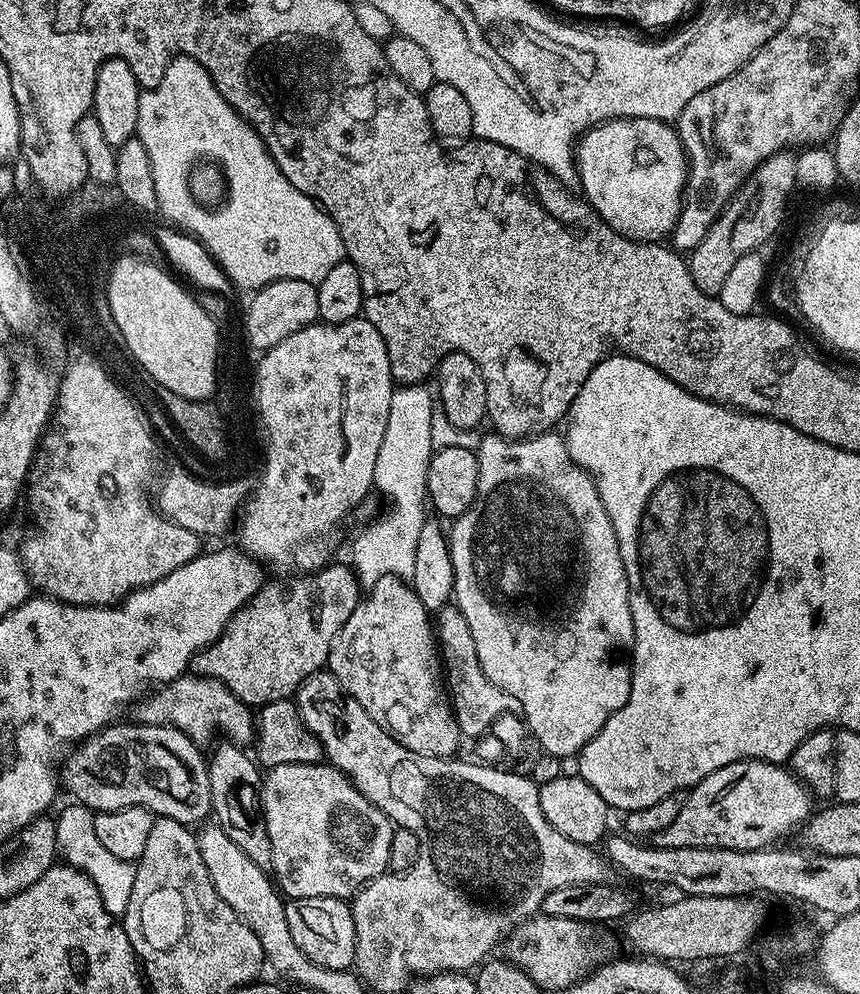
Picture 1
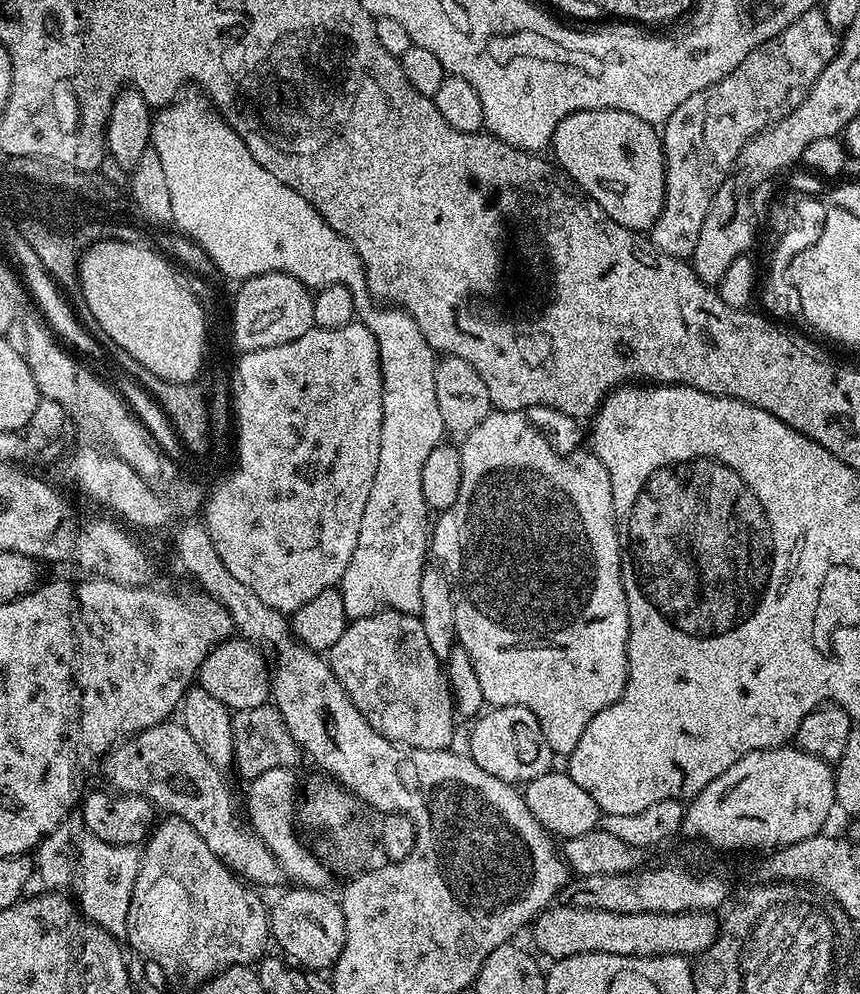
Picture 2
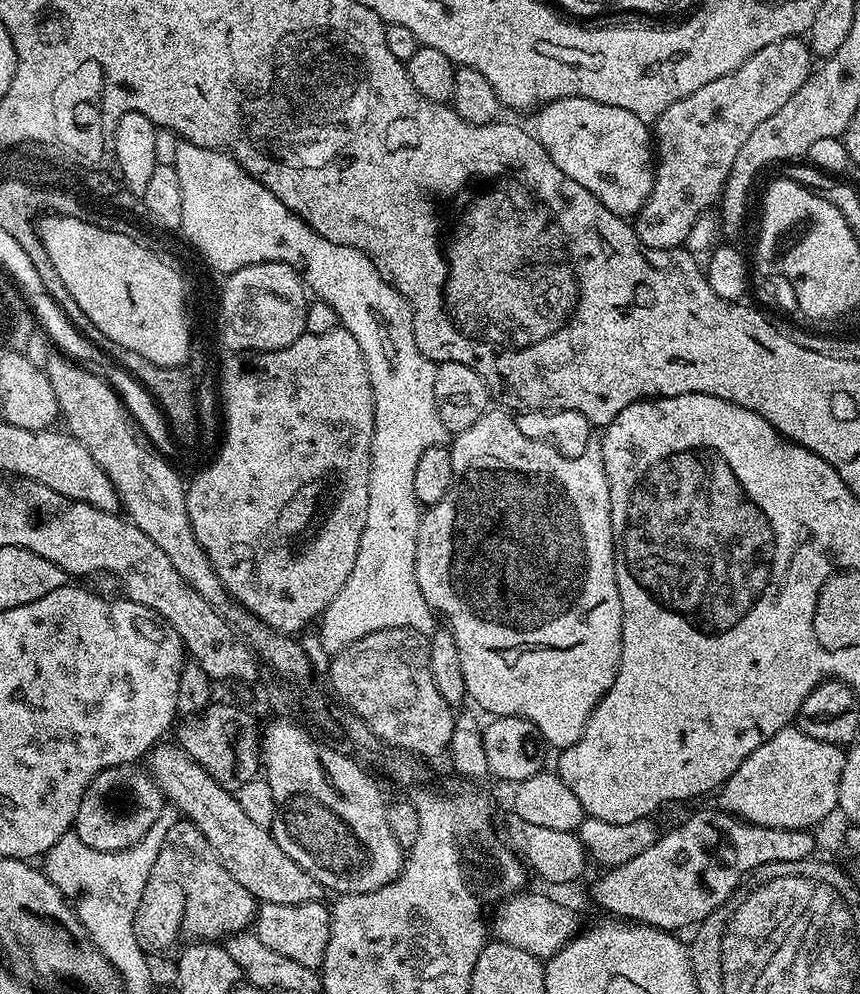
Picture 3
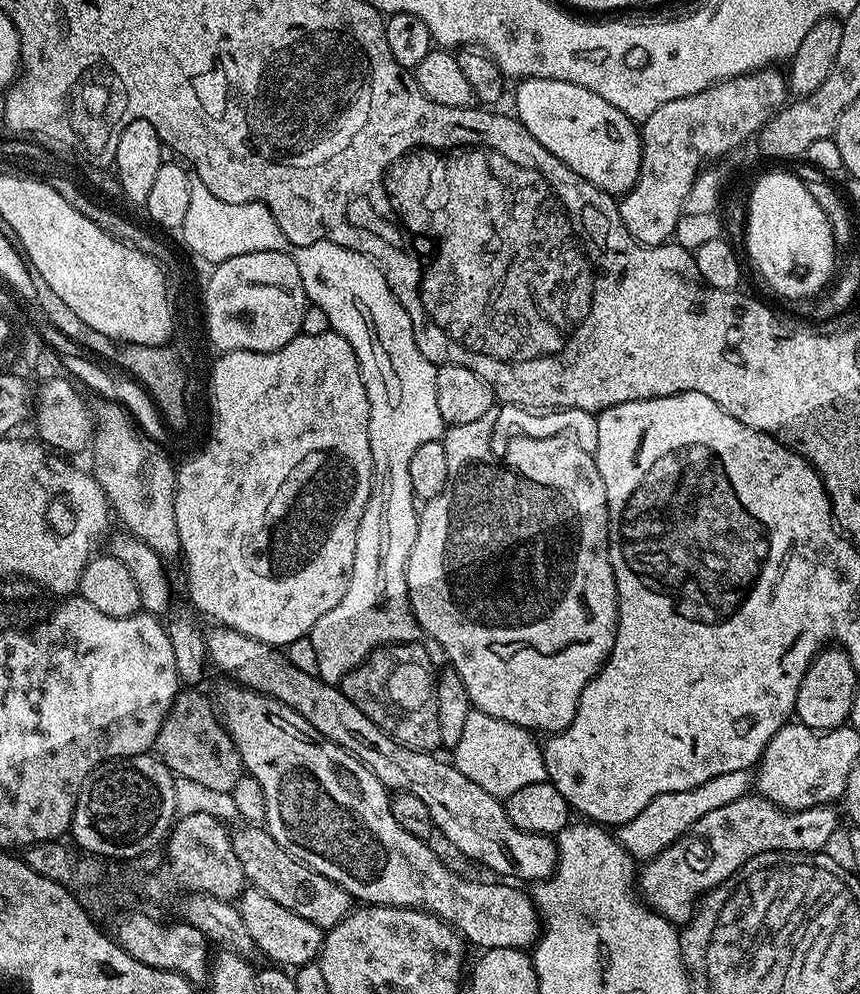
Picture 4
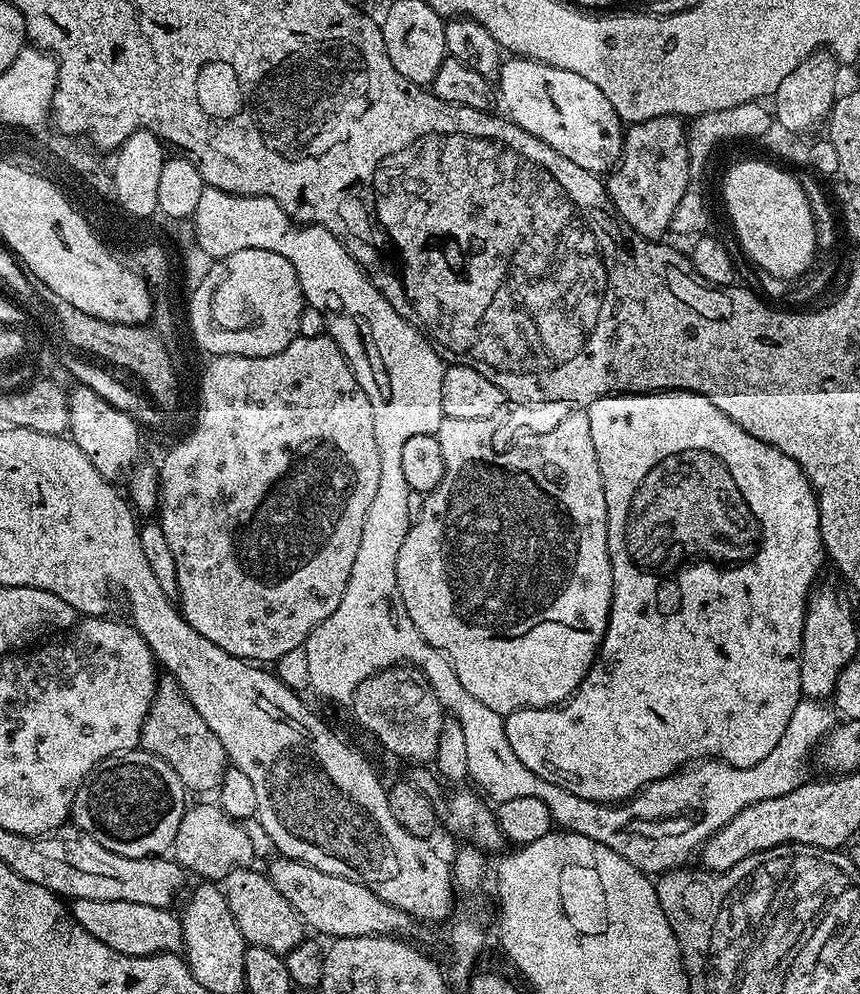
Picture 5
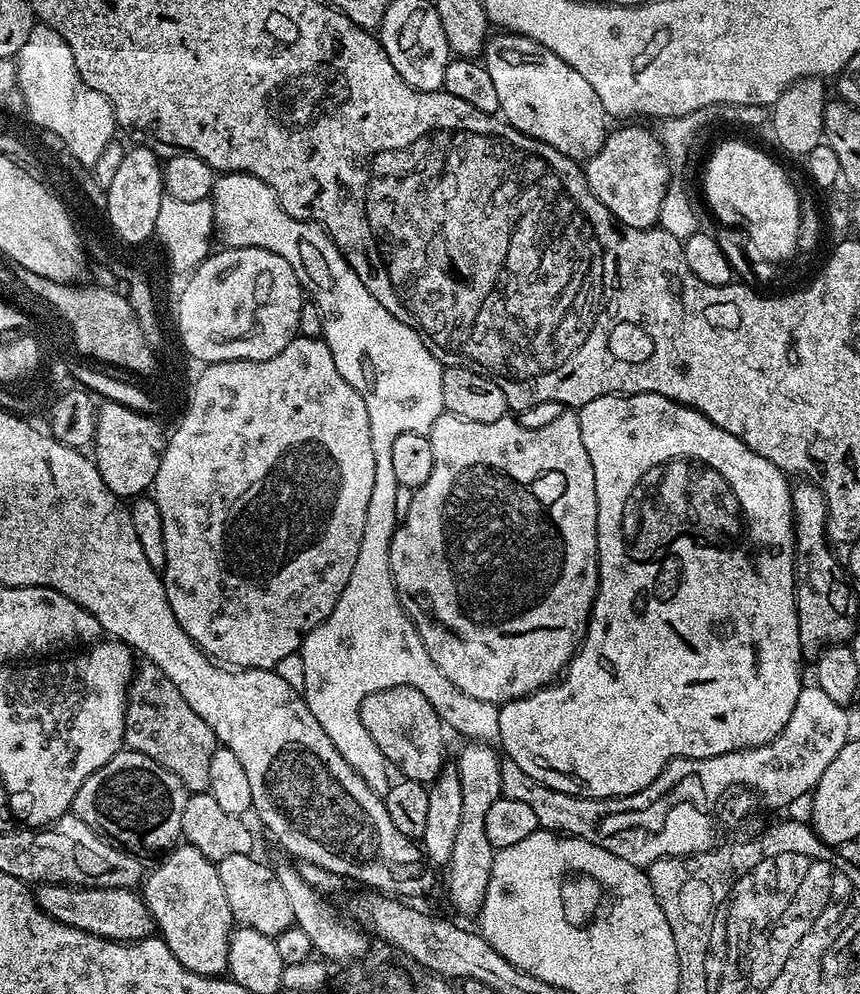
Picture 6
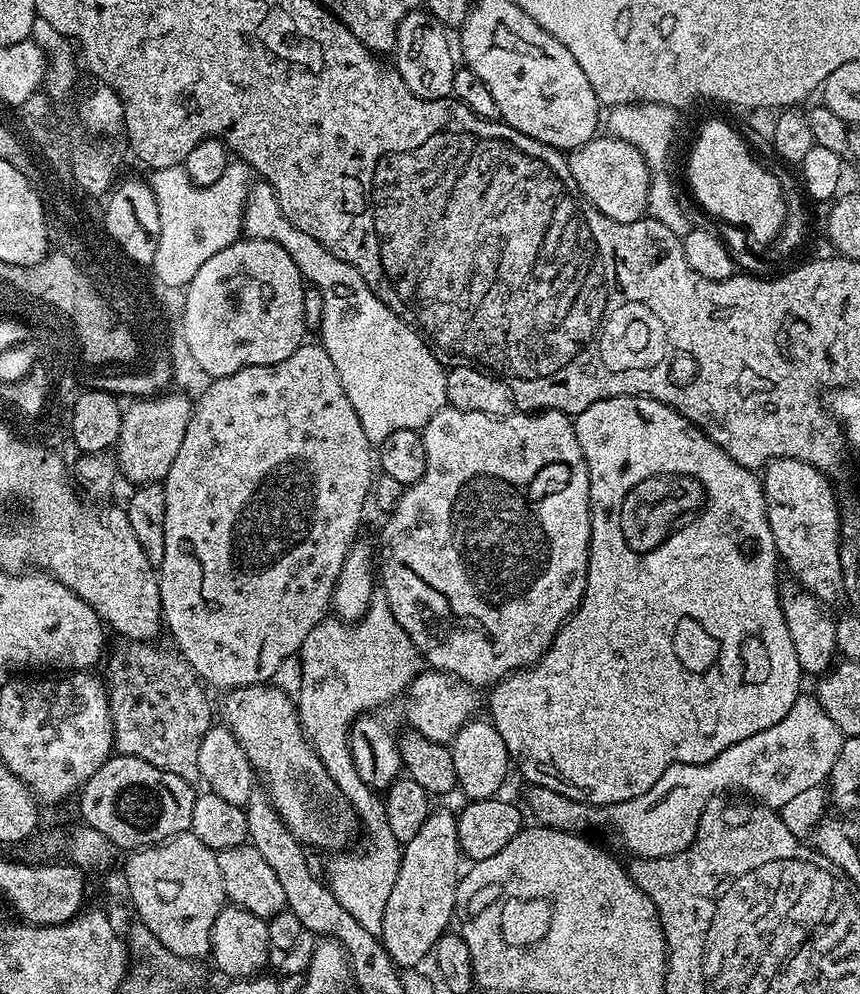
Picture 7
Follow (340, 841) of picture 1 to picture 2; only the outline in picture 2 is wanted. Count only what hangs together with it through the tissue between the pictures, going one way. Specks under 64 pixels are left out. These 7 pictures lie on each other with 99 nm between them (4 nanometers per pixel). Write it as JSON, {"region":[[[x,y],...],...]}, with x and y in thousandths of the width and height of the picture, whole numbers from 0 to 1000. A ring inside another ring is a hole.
{"region":[[[320,773],[309,775],[309,779],[300,779],[287,790],[288,792],[288,821],[287,828],[294,837],[309,847],[309,851],[323,863],[331,882],[341,890],[351,893],[380,894],[384,874],[377,866],[371,865],[362,852],[349,850],[344,842],[347,838],[347,789],[344,793],[345,778],[338,773]]]}

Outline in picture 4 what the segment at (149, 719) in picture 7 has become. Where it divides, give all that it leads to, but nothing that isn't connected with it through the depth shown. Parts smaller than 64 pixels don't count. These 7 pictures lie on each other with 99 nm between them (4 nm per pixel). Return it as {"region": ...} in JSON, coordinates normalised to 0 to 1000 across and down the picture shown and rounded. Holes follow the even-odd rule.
{"region":[[[219,690],[206,696],[188,734],[179,749],[180,760],[200,776],[203,782],[222,783],[244,795],[269,797],[284,777],[284,768],[279,765],[277,755],[260,731],[245,703],[228,696],[227,691]]]}

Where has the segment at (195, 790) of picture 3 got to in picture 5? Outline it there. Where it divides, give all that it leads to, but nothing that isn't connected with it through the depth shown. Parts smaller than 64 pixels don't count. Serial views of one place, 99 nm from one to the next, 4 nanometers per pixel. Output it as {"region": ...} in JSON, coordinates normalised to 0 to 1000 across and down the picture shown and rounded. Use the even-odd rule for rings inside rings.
{"region":[[[322,860],[310,866],[309,880],[316,884],[319,891],[328,898],[328,903],[342,911],[359,935],[363,934],[373,943],[407,944],[408,942],[463,942],[466,946],[484,948],[498,942],[497,933],[477,920],[453,911],[435,895],[426,895],[407,883],[393,883],[393,879],[379,879],[359,869],[337,865],[334,861]]]}

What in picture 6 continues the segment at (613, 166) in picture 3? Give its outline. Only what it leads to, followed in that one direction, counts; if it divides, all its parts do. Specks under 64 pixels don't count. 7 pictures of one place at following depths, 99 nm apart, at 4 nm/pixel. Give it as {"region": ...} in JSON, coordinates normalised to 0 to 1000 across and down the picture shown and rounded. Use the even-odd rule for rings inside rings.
{"region":[[[577,35],[563,45],[560,63],[579,94],[580,116],[607,135],[629,141],[635,147],[644,147],[649,155],[658,155],[664,161],[681,163],[687,157],[695,155],[709,132],[707,126],[709,118],[702,112],[700,103],[695,103],[695,95],[691,95],[691,87],[686,87],[686,82],[681,82],[681,78],[677,78],[677,74],[672,74],[667,66],[658,66],[658,62],[653,62],[653,58],[644,54],[644,50],[635,50],[635,46],[610,36]]]}

